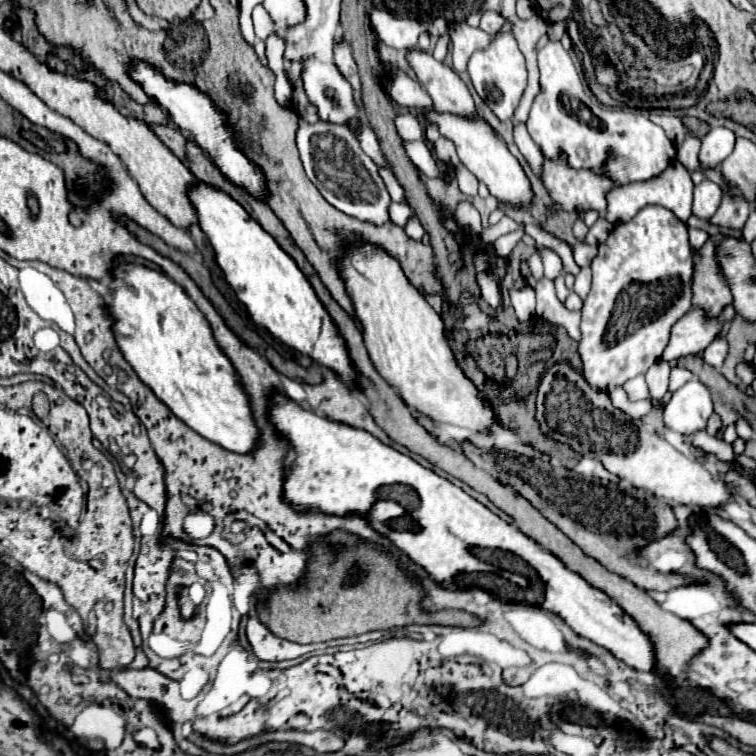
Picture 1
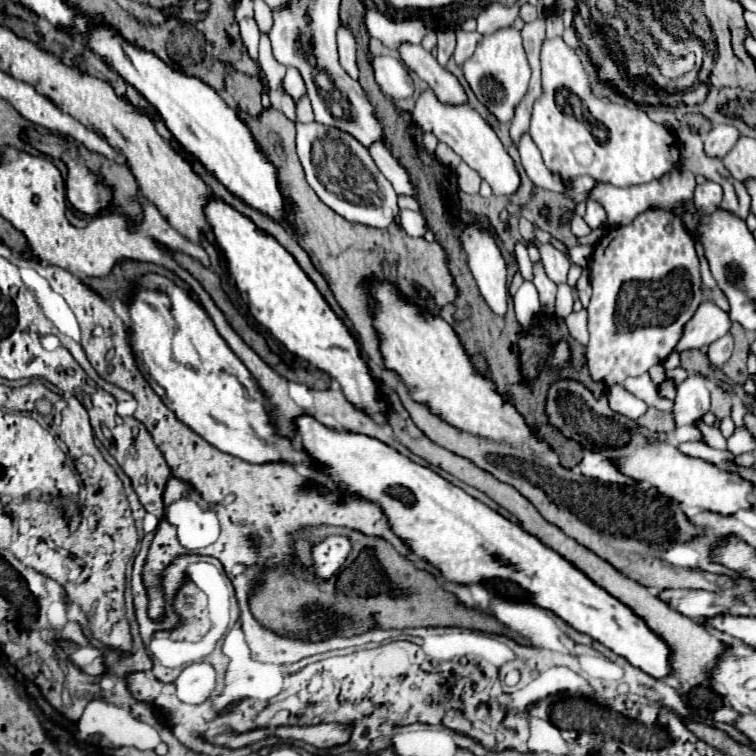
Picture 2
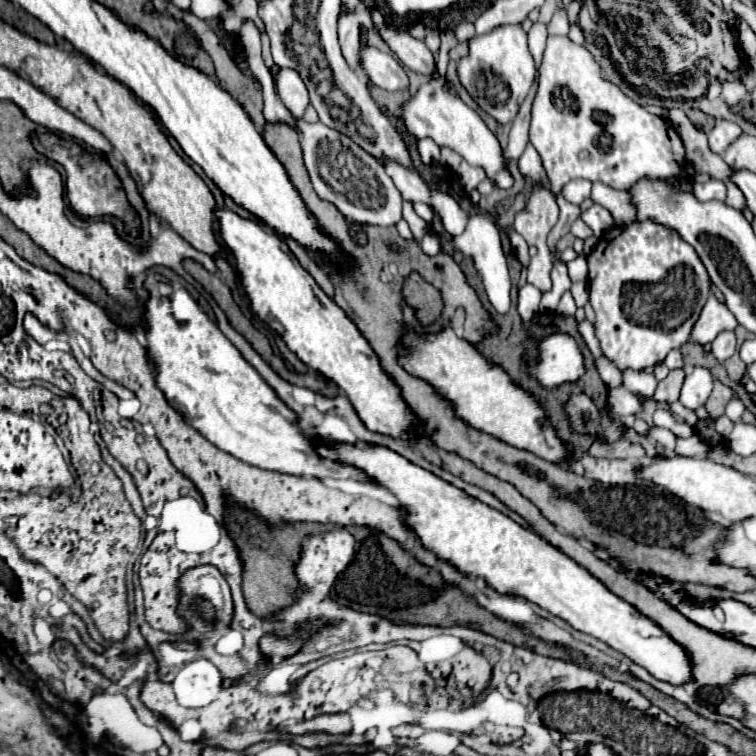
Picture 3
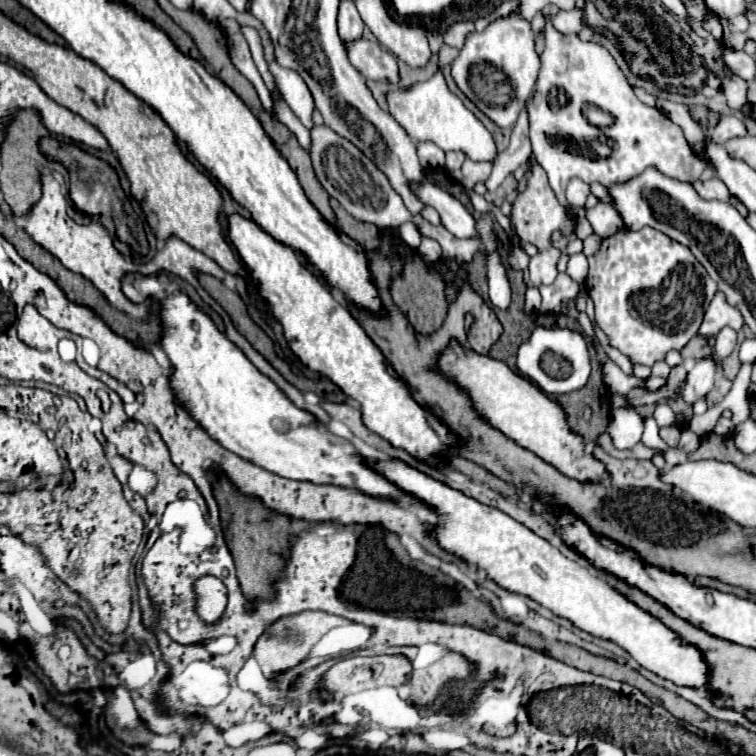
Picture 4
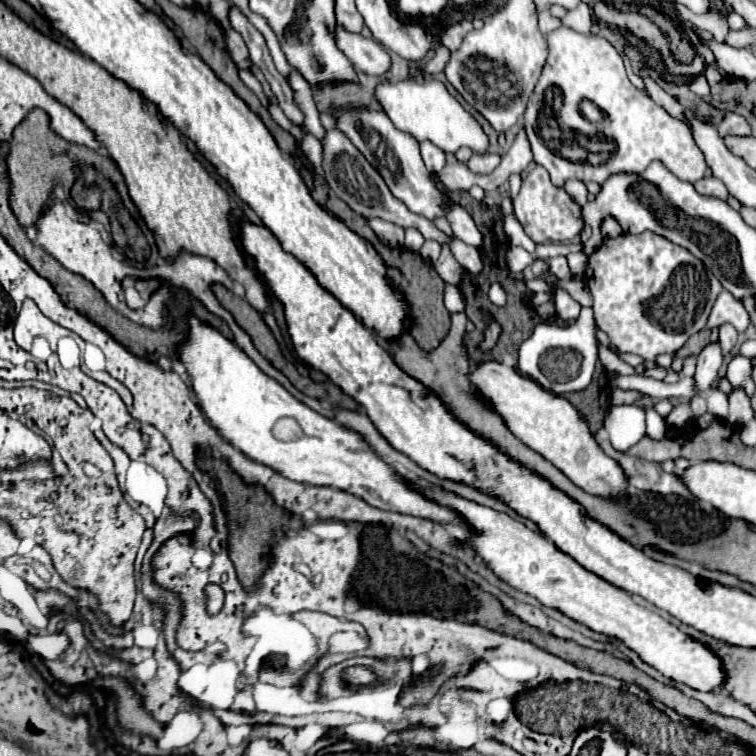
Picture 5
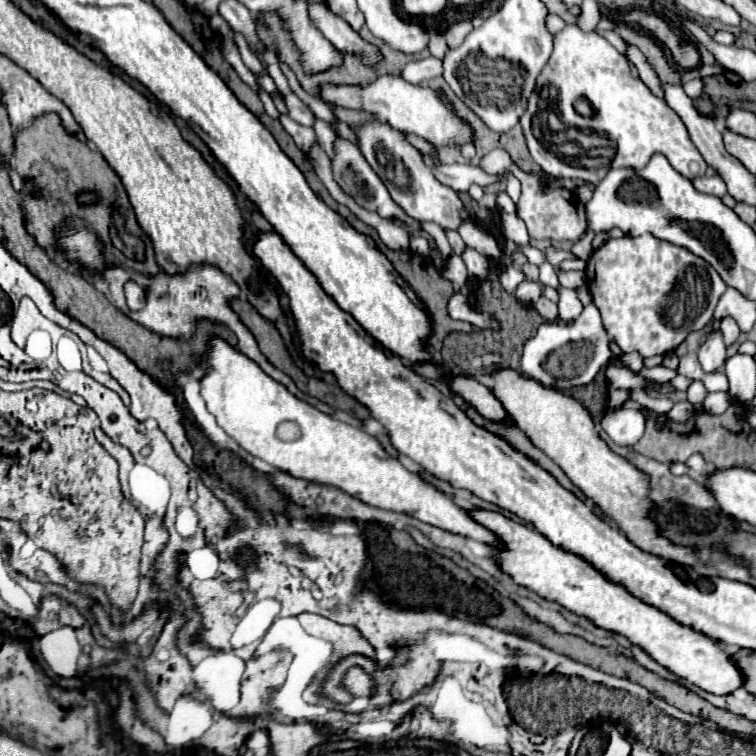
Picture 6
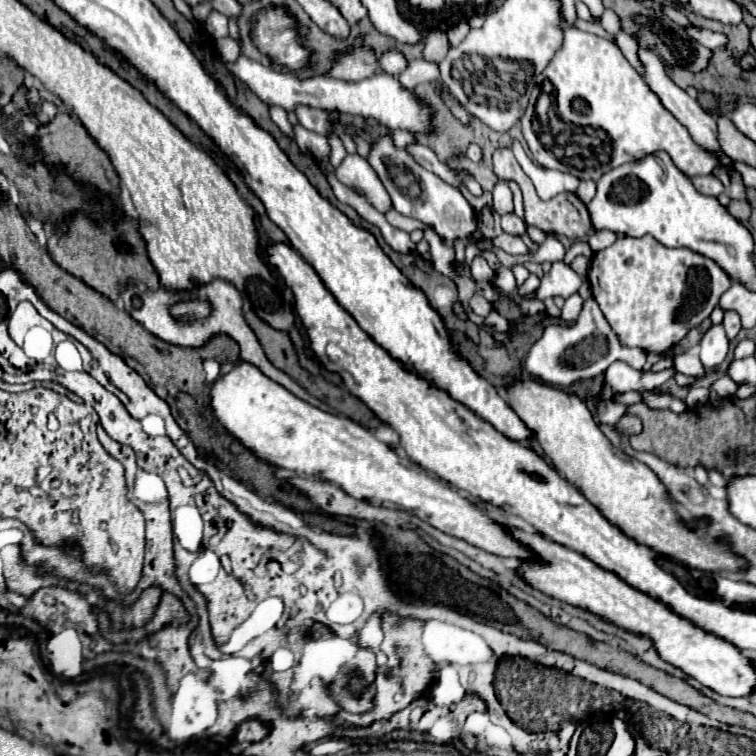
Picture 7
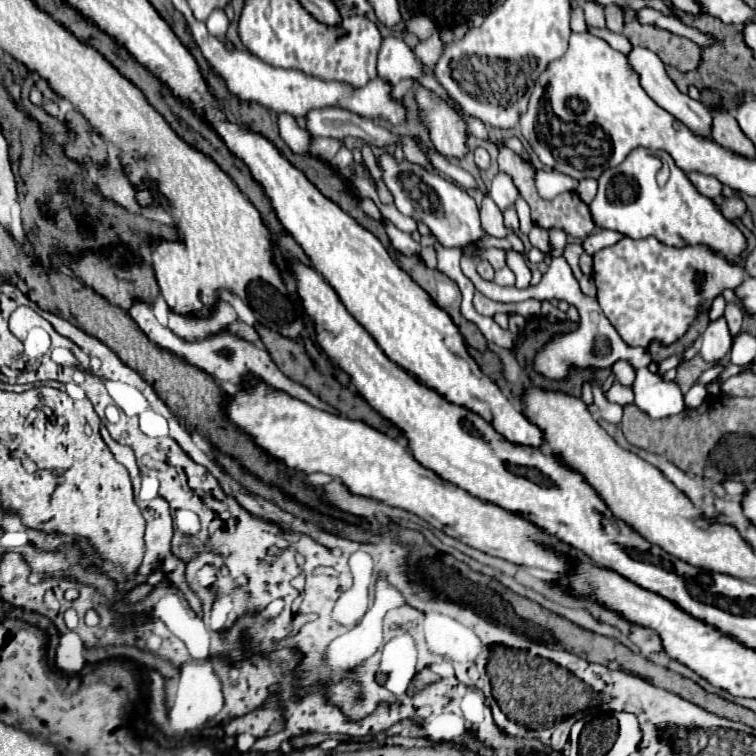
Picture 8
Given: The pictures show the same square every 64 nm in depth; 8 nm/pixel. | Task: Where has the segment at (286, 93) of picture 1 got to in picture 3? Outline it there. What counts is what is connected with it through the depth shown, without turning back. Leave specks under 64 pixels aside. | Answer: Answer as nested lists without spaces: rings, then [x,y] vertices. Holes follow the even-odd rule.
[[[294,118],[294,122],[300,130],[300,146],[306,170],[316,194],[322,200],[334,204],[338,212],[350,222],[394,226],[398,220],[402,220],[400,192],[384,172],[384,166],[372,154],[364,152],[354,140],[348,140],[348,136],[320,122],[308,124],[298,118]]]

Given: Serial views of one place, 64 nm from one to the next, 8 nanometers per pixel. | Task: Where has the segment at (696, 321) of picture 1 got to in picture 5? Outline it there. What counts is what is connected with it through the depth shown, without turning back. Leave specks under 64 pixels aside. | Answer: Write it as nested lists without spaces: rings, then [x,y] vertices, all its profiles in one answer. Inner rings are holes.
[[[724,290],[720,292],[720,296],[714,302],[714,308],[706,322],[706,330],[720,328],[722,324],[732,324],[738,332],[744,332],[750,324],[748,314],[744,312],[744,306],[740,304],[740,300],[732,300],[732,294]]]

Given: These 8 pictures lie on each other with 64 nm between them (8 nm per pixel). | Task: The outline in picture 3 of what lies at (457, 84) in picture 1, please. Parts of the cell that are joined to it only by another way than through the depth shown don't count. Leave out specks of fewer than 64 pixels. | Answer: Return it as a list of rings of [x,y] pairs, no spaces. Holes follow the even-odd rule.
[[[370,8],[370,12],[372,12],[372,20],[376,22],[376,26],[380,26],[380,30],[382,30],[384,42],[396,52],[396,56],[400,58],[400,62],[404,66],[408,66],[410,70],[424,74],[424,76],[434,76],[434,78],[438,76],[434,56],[422,40],[416,40],[416,38],[408,36],[406,32],[394,32],[394,30],[382,28],[382,24],[384,24],[382,14],[376,8]]]

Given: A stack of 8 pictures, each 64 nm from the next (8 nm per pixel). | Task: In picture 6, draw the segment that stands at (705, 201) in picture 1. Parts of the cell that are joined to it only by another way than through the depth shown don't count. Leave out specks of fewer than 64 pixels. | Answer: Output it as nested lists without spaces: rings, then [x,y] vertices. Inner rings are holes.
[[[702,176],[702,178],[696,178],[692,184],[702,194],[714,194],[718,198],[722,198],[726,194],[726,184],[718,176]]]

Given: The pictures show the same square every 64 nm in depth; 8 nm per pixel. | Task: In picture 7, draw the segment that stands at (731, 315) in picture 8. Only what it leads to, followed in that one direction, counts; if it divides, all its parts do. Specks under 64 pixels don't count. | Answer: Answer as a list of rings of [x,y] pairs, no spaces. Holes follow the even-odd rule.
[[[726,312],[726,314],[724,314],[724,322],[722,322],[722,326],[724,326],[724,330],[726,330],[728,340],[734,340],[736,334],[740,332],[740,328],[742,328],[742,324],[740,324],[740,316],[736,316],[736,312]]]

